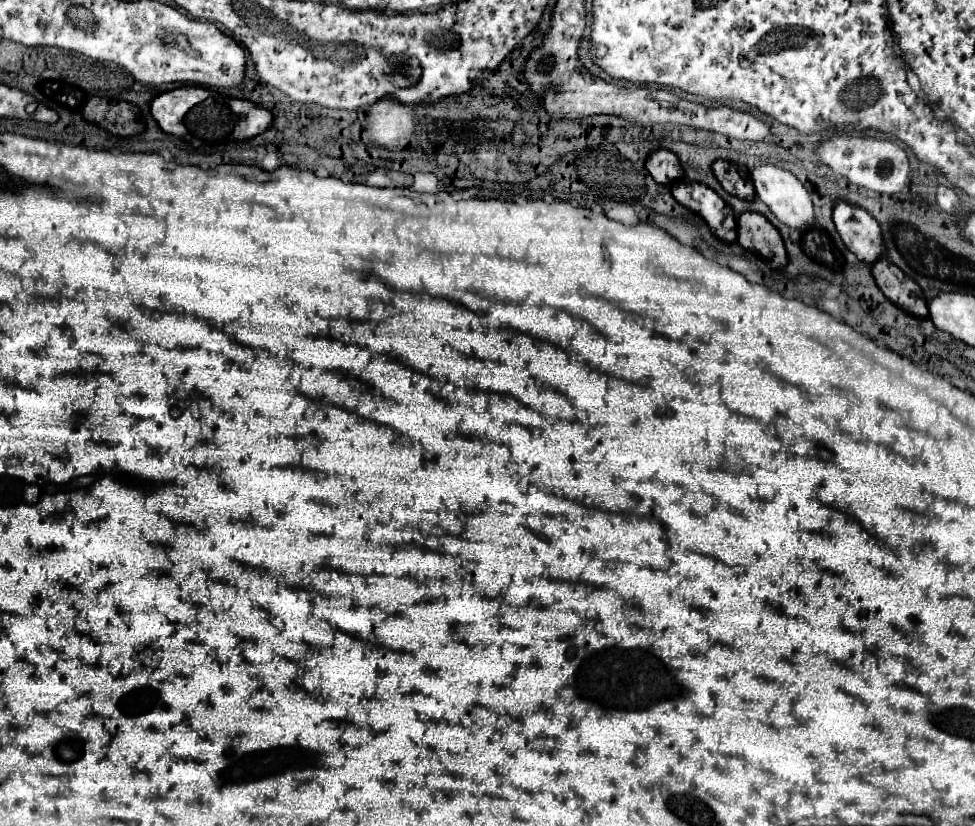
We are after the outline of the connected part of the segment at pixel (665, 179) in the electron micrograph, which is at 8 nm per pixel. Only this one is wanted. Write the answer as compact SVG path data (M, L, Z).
M658 148L648 154L646 170L656 182L664 186L670 186L682 178L682 166L680 166L678 156L666 148Z

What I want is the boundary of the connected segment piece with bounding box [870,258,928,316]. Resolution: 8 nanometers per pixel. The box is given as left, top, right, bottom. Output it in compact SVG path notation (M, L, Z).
M880 258L880 262L874 262L870 270L878 288L886 294L888 300L892 300L896 306L904 308L910 314L928 316L928 306L922 288L912 282L912 278L908 278L898 266L888 262L888 258Z

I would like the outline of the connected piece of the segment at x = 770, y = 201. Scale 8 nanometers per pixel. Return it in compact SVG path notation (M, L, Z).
M758 164L752 168L752 180L756 188L756 196L770 206L770 210L776 214L780 222L784 222L790 228L806 228L814 224L814 212L812 212L812 200L804 184L788 170L774 166L774 164Z

